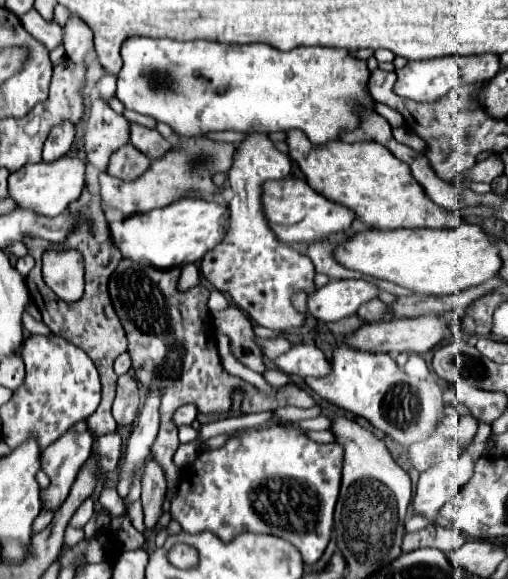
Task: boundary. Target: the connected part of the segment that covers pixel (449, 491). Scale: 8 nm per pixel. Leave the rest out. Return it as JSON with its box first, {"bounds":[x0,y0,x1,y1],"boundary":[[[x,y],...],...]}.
{"bounds":[413,423,489,515],"boundary":[[[479,423],[477,435],[473,437],[473,441],[467,447],[463,447],[463,453],[459,459],[439,461],[431,469],[421,473],[419,483],[417,483],[417,491],[415,491],[415,499],[413,499],[413,507],[415,507],[417,515],[435,515],[445,503],[449,503],[449,499],[455,497],[455,493],[473,477],[475,461],[487,455],[487,439],[489,439],[489,425]]]}

